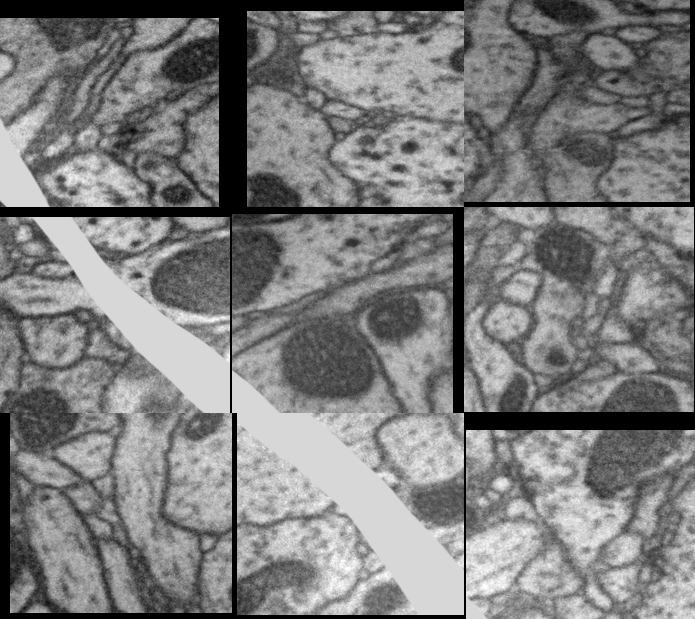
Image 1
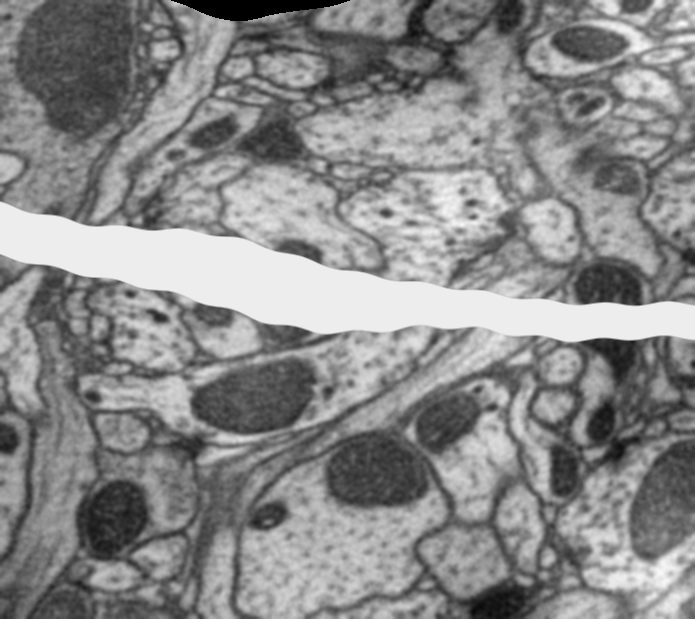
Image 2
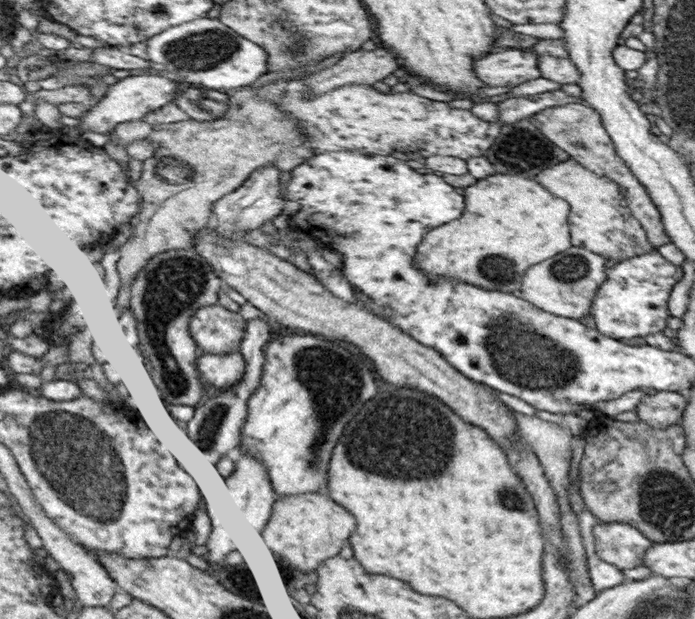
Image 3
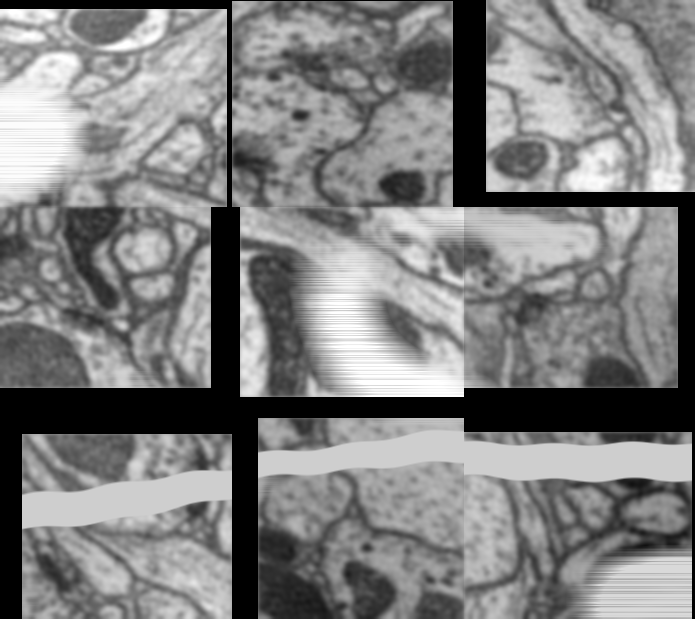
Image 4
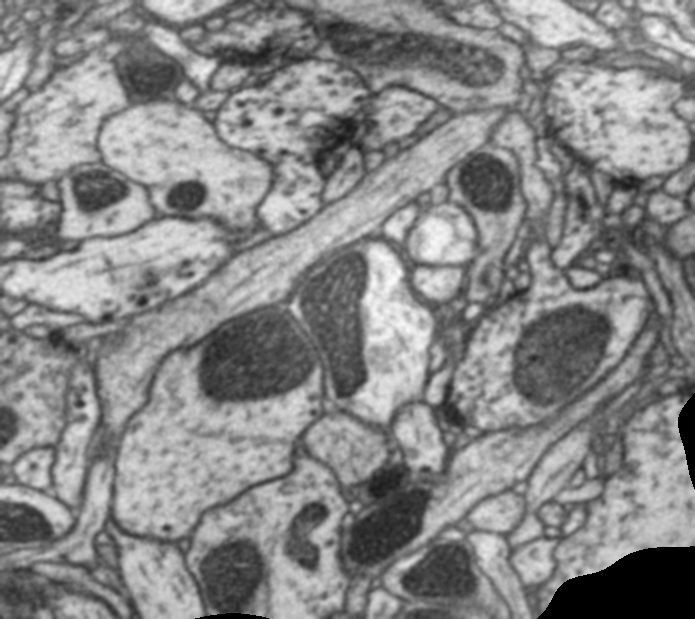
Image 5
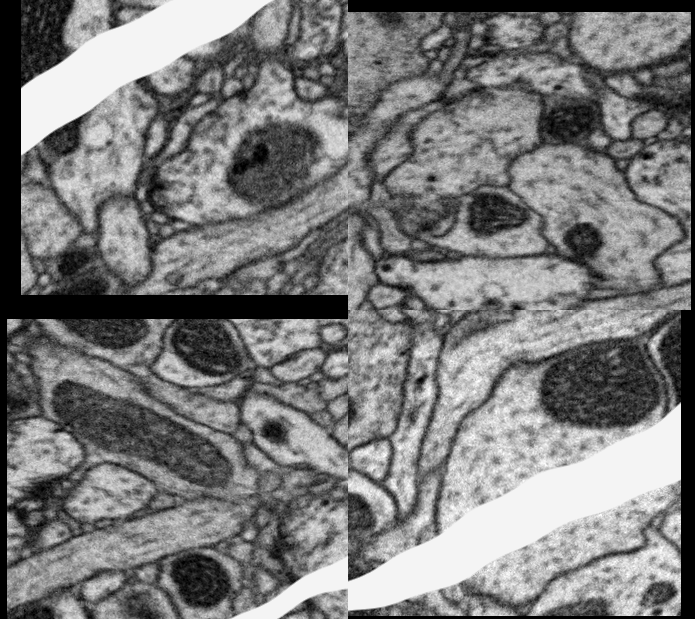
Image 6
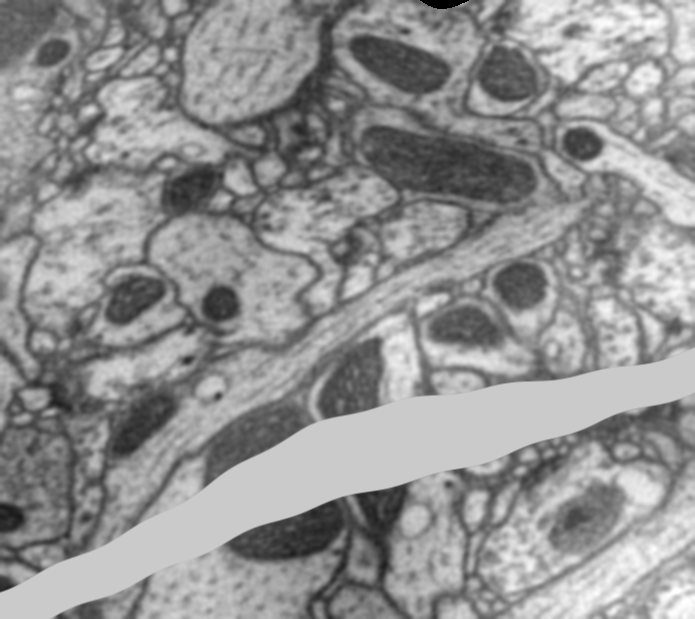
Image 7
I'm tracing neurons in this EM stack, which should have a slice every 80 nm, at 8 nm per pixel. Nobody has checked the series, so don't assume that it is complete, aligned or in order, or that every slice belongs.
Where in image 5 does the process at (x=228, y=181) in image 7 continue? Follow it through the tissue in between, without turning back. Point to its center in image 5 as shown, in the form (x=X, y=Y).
(x=199, y=69)

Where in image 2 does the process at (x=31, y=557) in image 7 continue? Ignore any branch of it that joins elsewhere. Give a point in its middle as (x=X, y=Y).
(x=162, y=558)

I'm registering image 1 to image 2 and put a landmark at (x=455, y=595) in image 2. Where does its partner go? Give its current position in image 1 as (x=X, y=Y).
(x=405, y=490)

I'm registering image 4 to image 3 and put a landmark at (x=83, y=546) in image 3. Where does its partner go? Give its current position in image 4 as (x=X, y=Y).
(x=92, y=540)

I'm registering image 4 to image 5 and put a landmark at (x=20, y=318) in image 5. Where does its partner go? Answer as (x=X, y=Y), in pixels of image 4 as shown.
(x=577, y=282)

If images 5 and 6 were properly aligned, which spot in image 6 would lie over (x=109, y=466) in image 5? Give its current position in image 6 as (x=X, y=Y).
(x=443, y=461)

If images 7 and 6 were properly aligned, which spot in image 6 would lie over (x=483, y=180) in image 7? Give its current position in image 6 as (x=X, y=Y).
(x=172, y=453)

